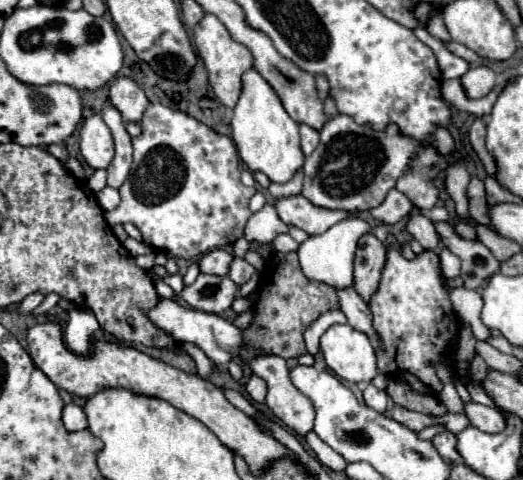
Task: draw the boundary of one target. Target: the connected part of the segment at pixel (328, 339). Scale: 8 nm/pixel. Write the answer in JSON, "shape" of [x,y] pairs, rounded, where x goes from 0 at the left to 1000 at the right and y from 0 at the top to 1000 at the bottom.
{"shape":[[[639,675],[639,679],[631,679],[612,704],[612,733],[620,742],[623,763],[642,783],[650,783],[650,788],[658,788],[665,796],[707,796],[723,779],[715,725],[711,725],[704,700],[696,692],[685,692],[669,675]]]}

